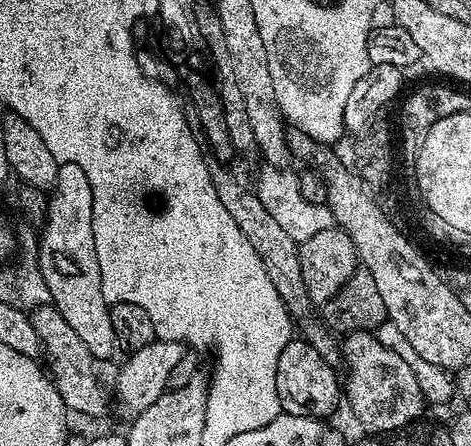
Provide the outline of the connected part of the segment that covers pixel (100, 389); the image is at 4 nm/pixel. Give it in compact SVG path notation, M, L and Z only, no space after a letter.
M39 306L30 311L29 315L43 345L42 353L51 357L49 374L68 411L75 413L76 410L77 413L88 414L91 418L101 417L110 408L111 402L113 406L116 401L115 385L119 379L119 366L114 361L95 358L93 352L85 348L81 336L77 336L77 332L69 328L65 316L61 316L61 312L54 306Z

